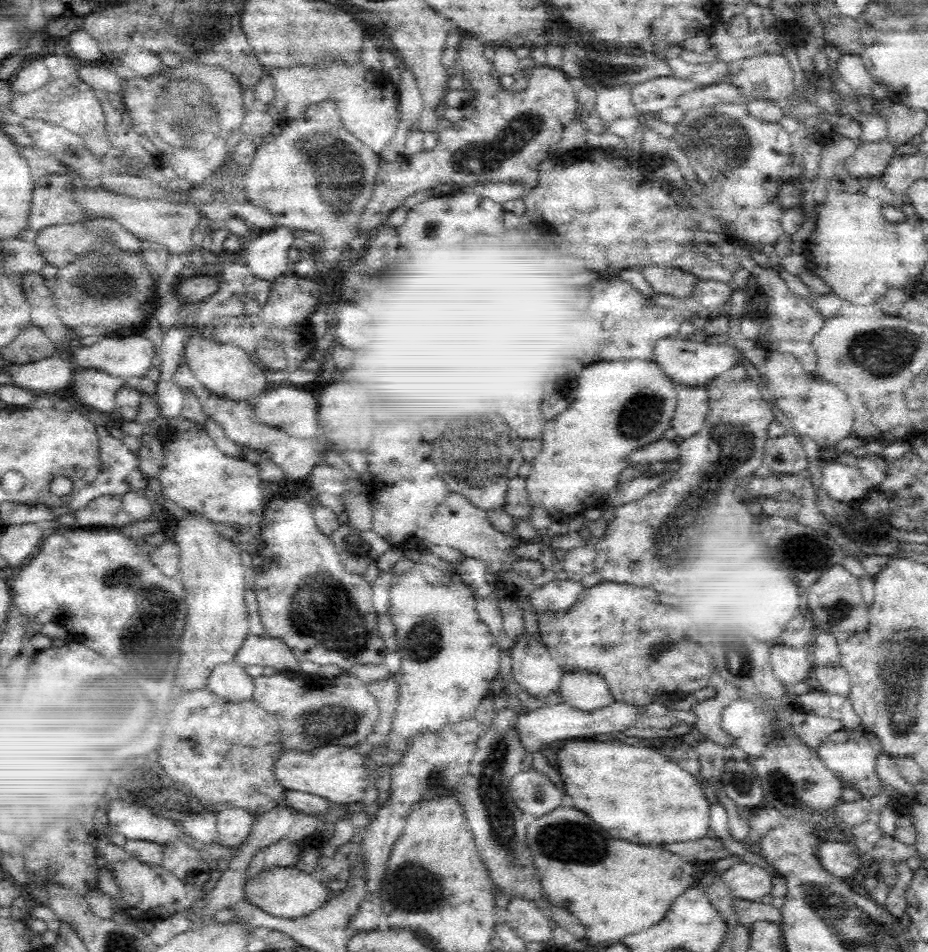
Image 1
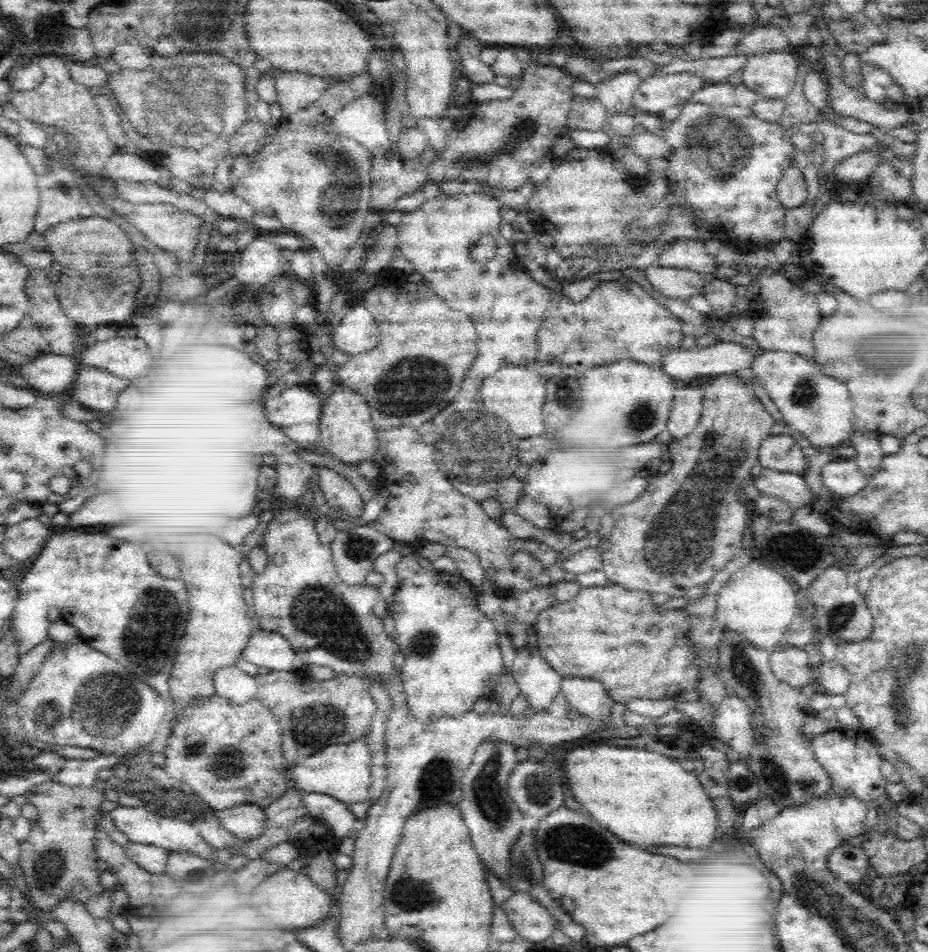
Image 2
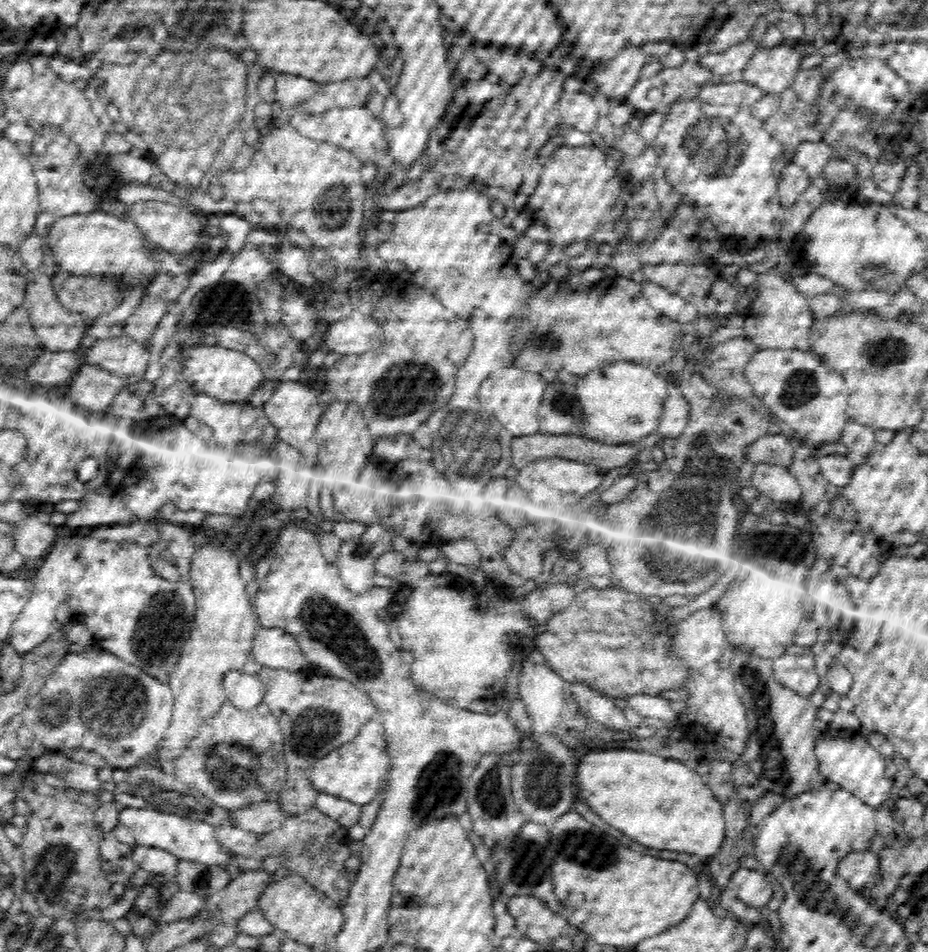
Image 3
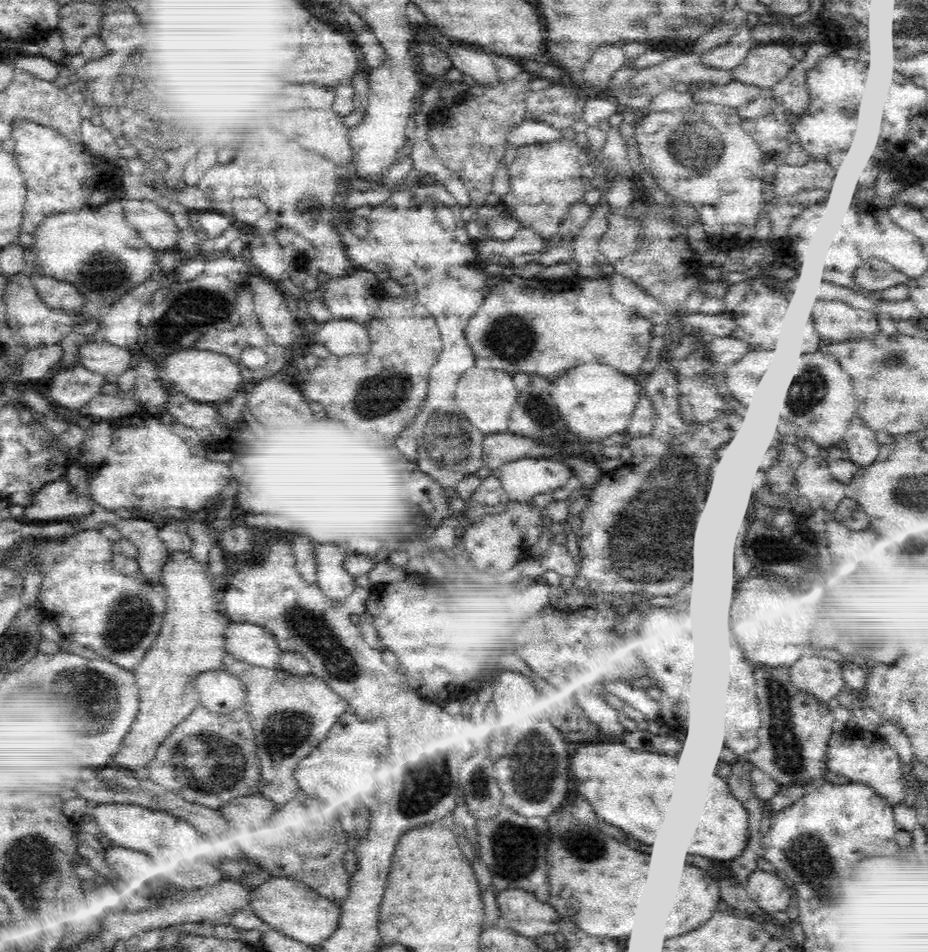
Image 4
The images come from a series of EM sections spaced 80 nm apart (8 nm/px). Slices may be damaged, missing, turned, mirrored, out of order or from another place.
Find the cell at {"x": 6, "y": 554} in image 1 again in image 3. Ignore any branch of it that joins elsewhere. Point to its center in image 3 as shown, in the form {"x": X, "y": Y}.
{"x": 33, "y": 539}

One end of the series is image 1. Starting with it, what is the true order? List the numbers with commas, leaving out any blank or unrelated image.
1, 2, 3, 4

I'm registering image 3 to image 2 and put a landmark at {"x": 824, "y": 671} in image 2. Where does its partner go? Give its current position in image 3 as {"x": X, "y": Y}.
{"x": 829, "y": 672}

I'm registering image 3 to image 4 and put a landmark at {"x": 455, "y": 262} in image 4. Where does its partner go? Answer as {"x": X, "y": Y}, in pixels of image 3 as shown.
{"x": 483, "y": 265}

